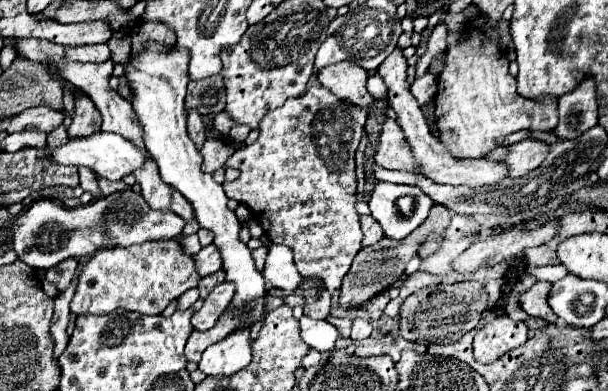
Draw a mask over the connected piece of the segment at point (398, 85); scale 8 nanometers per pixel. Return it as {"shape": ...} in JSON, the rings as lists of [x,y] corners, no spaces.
{"shape":[[[394,48],[394,52],[380,64],[378,74],[384,78],[384,84],[388,88],[390,108],[398,114],[398,126],[406,134],[406,140],[408,140],[408,144],[412,148],[412,154],[414,154],[414,158],[420,164],[420,172],[426,174],[434,182],[452,184],[452,186],[472,186],[472,188],[496,184],[502,178],[506,178],[508,176],[506,174],[508,168],[502,162],[492,162],[492,160],[486,160],[486,158],[478,158],[478,160],[462,160],[462,158],[456,158],[456,156],[452,156],[444,148],[444,144],[436,136],[430,134],[430,128],[426,124],[426,118],[424,118],[424,114],[422,114],[416,98],[410,94],[410,88],[406,84],[406,68],[408,68],[408,64],[406,64],[406,58],[404,58],[402,48]]]}

